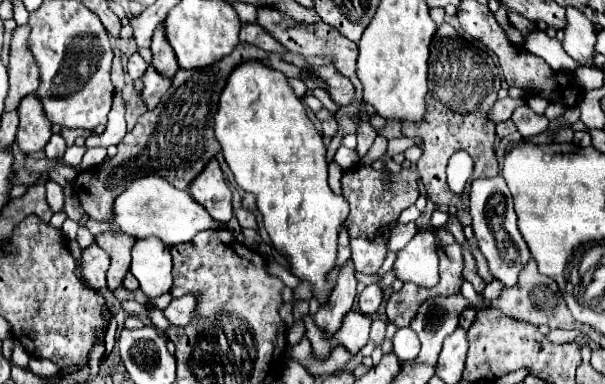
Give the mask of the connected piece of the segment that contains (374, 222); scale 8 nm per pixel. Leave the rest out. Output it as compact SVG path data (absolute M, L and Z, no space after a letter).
M358 168L344 170L342 174L342 196L350 204L350 216L346 220L346 228L350 238L368 238L372 240L376 232L398 220L400 212L416 202L418 192L418 174L412 168L402 168L400 174L380 172L374 168Z

